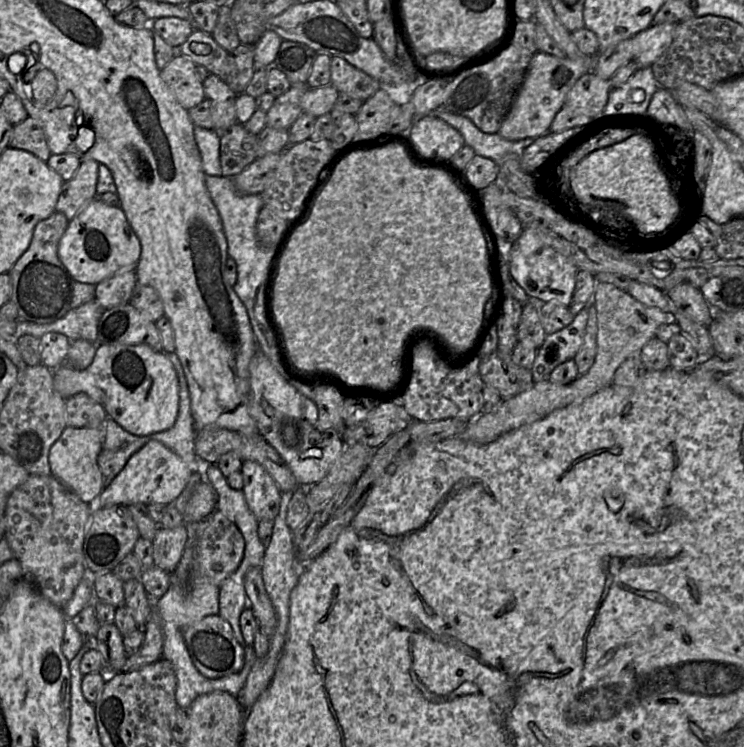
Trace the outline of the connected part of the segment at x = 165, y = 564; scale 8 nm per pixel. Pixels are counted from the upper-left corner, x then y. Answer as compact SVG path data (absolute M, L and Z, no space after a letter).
M185 525L171 529L161 526L152 540L154 566L171 574L181 561L186 542Z

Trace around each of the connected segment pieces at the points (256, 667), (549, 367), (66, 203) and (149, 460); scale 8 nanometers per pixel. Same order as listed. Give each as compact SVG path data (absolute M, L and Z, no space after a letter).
M275 631L271 639L271 648L266 660L256 659L244 687L236 697L243 711L247 713L269 685L276 664L282 652L286 635Z
M588 309L574 312L575 317L565 328L548 334L531 368L534 383L549 380L552 371L563 362L574 359L583 344L585 329L588 321Z
M82 160L74 176L65 181L56 203L55 212L64 214L70 221L96 195L99 162Z
M151 440L134 453L123 470L114 478L90 505L100 509L105 506L129 506L133 504L171 504L186 487L196 465L184 462L175 452L161 442Z

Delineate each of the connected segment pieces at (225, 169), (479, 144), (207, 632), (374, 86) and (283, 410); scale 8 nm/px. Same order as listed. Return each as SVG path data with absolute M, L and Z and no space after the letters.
M235 124L220 135L221 176L235 177L261 156L258 135Z
M442 108L428 115L435 115L447 122L462 134L465 144L470 146L476 155L492 160L500 160L507 154L516 154L520 157L523 151L537 139L510 141L499 133L484 133L470 119Z
M209 615L183 625L181 633L189 656L197 670L209 679L219 679L240 672L245 664L245 649L236 640L230 624L219 615Z
M331 57L331 82L339 93L365 101L381 89L380 83L340 57Z
M257 351L249 365L252 391L251 415L259 434L285 461L300 487L320 482L341 455L344 444L336 430L316 430L316 404L290 385L273 367L263 352Z

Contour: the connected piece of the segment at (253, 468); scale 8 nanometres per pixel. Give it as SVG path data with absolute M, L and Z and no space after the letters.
M243 461L240 470L246 503L259 520L275 520L280 511L282 492L273 478L257 463Z

